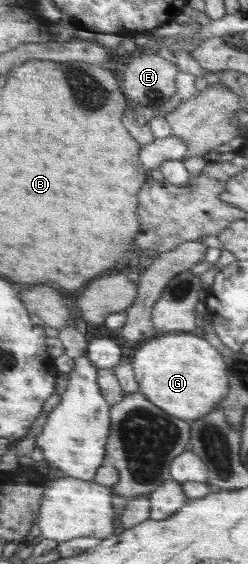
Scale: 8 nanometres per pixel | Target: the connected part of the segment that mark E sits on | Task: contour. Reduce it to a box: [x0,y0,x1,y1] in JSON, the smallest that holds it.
[119,51,179,110]

